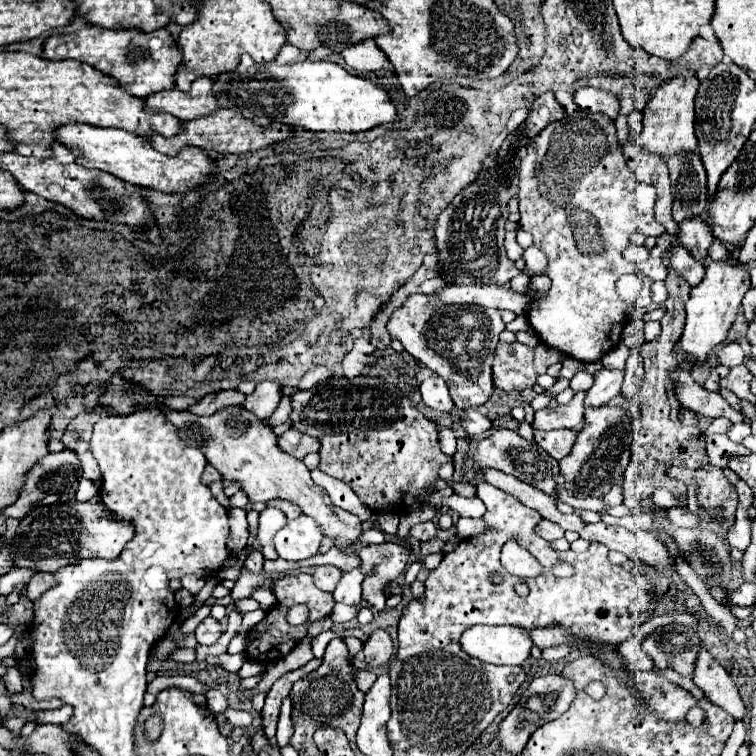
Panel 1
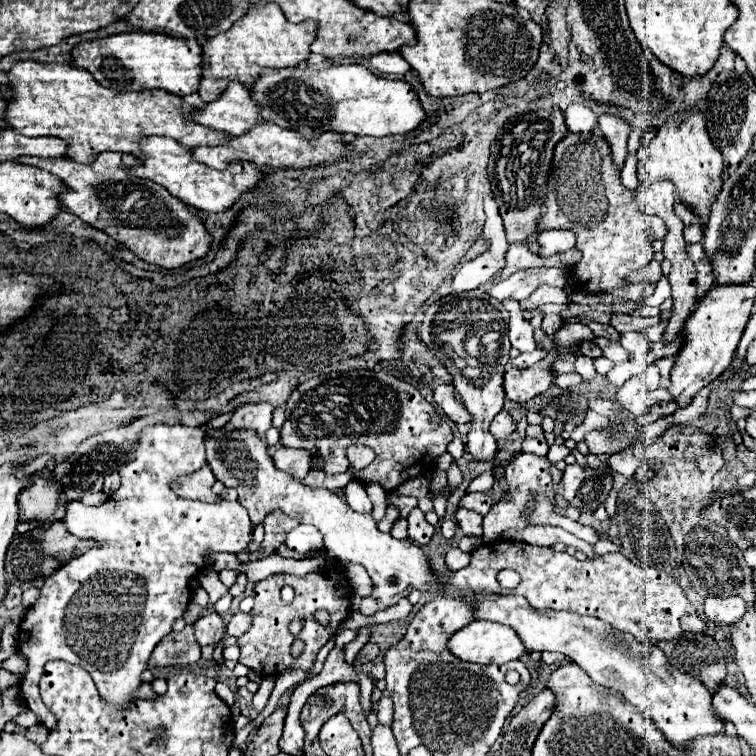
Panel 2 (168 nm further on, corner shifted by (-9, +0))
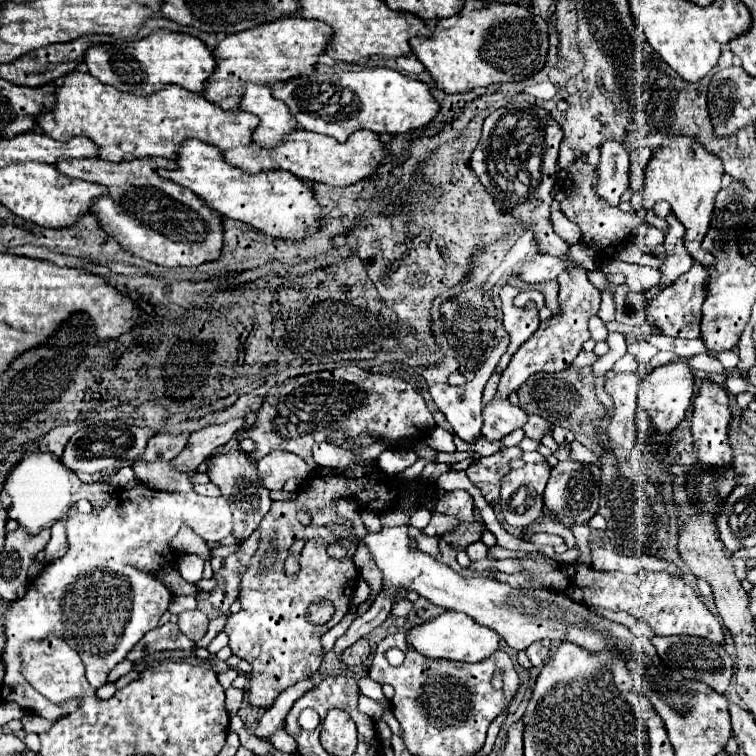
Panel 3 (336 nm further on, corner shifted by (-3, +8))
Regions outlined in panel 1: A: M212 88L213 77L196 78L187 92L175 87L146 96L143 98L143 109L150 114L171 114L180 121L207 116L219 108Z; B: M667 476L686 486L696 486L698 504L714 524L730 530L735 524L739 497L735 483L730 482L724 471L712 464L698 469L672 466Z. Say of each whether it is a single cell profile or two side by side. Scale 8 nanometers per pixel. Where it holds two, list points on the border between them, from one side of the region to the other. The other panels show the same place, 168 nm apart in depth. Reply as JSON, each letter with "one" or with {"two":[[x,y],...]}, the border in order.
{"A":"one","B":"one"}

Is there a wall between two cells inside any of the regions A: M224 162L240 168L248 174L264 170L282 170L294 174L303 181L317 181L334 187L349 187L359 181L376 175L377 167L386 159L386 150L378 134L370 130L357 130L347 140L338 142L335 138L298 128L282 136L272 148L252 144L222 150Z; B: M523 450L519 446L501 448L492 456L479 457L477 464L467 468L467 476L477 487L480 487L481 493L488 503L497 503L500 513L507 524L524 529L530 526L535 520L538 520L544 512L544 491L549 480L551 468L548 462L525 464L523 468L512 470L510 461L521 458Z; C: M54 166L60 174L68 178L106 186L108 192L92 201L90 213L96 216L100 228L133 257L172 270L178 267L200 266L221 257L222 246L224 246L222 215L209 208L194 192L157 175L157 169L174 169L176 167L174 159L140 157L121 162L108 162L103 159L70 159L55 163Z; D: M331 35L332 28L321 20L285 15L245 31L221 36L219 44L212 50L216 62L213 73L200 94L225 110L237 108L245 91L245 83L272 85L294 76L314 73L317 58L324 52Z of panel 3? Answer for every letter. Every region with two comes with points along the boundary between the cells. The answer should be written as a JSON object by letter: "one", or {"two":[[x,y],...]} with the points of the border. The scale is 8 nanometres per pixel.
{"A":"one","B":{"two":[[511,470],[500,479],[499,495],[495,502]]},"C":"one","D":"one"}

